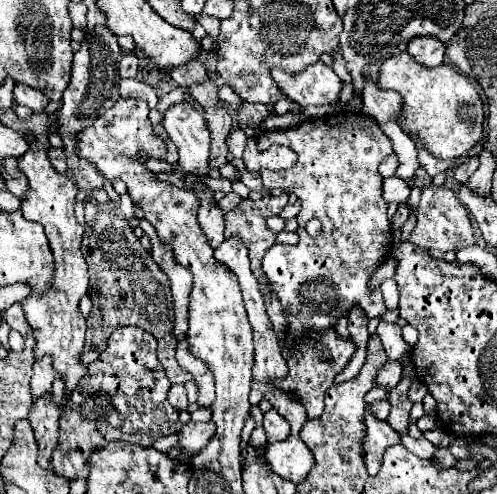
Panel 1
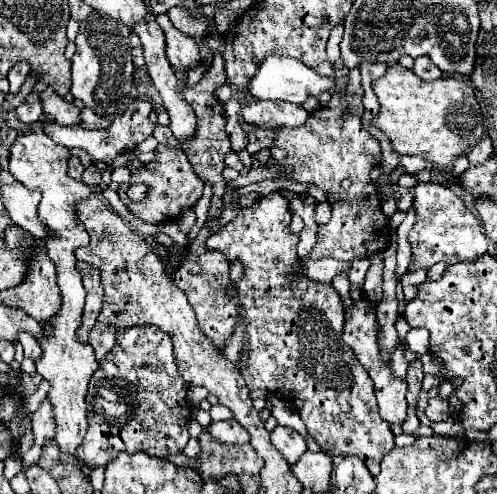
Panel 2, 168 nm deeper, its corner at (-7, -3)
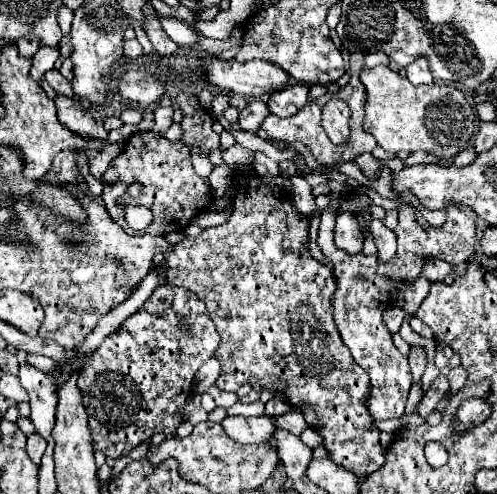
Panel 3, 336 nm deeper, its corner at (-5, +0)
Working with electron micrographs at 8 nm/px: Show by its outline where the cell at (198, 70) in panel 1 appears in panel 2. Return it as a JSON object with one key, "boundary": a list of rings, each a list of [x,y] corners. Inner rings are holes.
{"boundary":[[[167,14],[157,16],[157,24],[165,32],[165,42],[167,42],[167,60],[173,68],[177,70],[191,70],[201,66],[201,52],[197,42],[179,32],[167,18]]]}

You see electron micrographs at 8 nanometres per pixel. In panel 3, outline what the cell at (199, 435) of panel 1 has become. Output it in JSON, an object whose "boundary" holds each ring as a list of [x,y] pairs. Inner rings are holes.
{"boundary":[[[225,417],[223,429],[237,443],[265,443],[275,433],[275,417]]]}

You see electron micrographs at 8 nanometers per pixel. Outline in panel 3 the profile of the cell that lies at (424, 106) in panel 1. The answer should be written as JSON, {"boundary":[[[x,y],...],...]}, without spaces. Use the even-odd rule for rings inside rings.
{"boundary":[[[385,65],[363,69],[359,79],[367,93],[363,131],[371,133],[385,151],[427,151],[439,159],[449,159],[473,147],[479,125],[477,109],[459,87],[447,83],[415,87]]]}

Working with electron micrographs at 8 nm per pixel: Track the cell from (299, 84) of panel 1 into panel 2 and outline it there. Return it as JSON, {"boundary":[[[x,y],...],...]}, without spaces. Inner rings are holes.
{"boundary":[[[271,54],[267,56],[255,74],[255,78],[249,84],[249,92],[253,94],[255,100],[285,100],[293,104],[303,104],[309,96],[319,98],[323,92],[331,92],[335,88],[335,78],[319,76],[315,70],[307,68],[303,62],[295,58],[285,58]]]}

